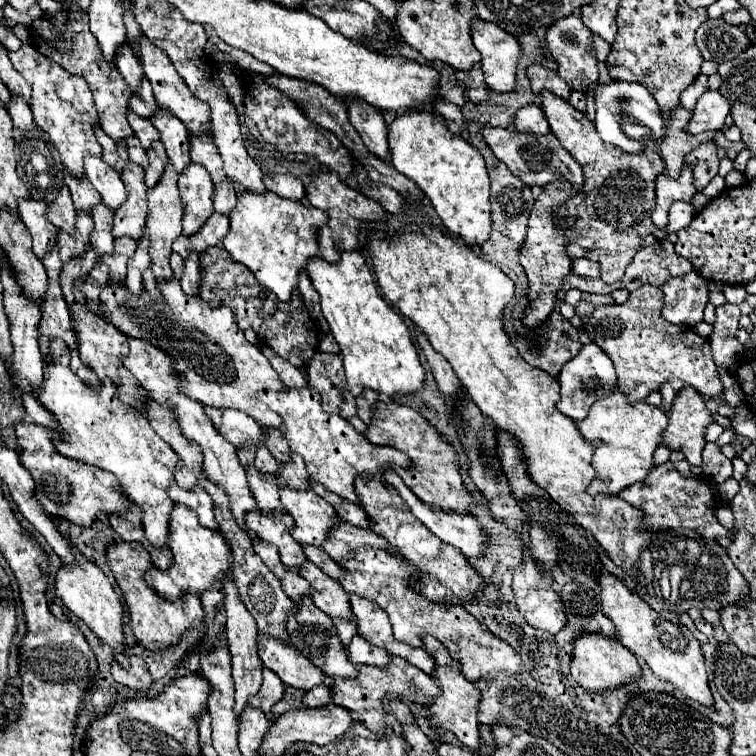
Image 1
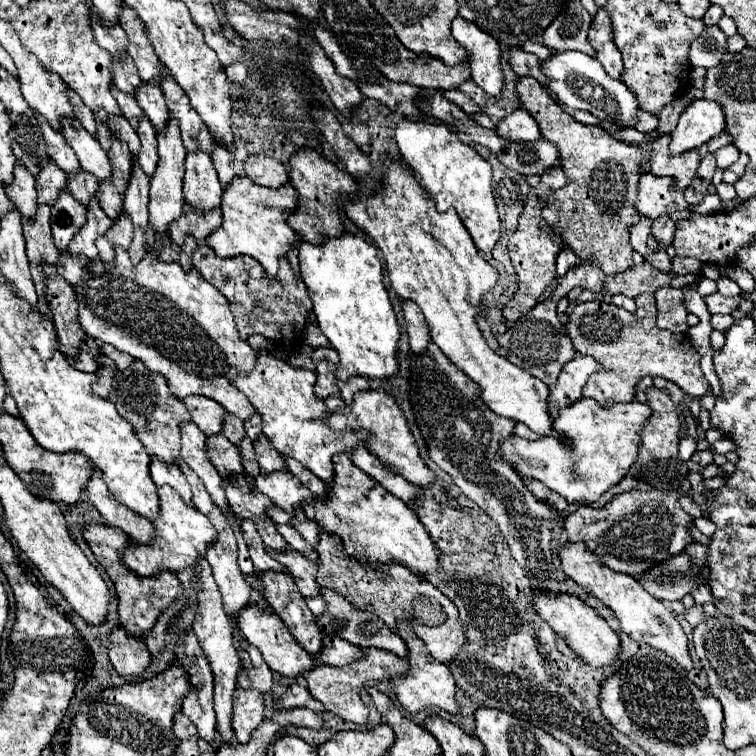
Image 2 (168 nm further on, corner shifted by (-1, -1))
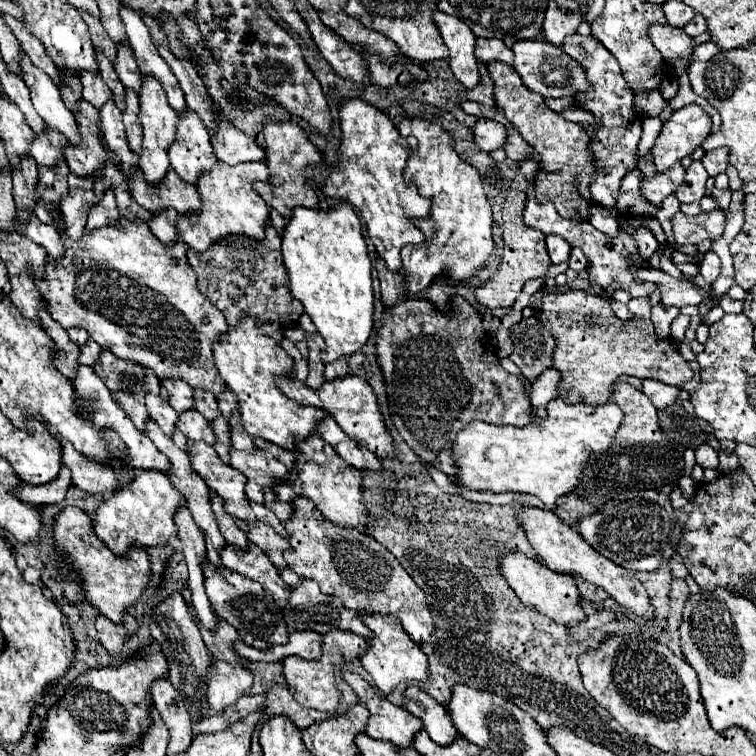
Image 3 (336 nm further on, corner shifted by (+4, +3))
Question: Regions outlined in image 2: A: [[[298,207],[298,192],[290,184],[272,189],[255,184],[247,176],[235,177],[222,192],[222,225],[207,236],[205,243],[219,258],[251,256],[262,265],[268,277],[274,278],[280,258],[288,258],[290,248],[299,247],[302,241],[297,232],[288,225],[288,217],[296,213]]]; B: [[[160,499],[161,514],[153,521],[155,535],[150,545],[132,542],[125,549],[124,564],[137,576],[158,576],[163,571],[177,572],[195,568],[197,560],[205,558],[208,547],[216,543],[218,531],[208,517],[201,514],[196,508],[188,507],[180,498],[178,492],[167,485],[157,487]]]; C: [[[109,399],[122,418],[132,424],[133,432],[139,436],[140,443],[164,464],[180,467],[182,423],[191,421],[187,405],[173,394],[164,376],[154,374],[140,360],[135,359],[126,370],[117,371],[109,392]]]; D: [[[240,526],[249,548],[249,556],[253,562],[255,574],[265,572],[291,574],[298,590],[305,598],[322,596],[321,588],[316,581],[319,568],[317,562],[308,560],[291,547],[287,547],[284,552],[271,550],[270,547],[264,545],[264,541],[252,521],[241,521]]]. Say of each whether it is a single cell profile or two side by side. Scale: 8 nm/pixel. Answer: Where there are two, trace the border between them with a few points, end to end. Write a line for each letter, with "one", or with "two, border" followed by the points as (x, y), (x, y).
A: one
B: one
C: one
D: two, border (267, 547), (269, 555), (276, 559), (290, 573)

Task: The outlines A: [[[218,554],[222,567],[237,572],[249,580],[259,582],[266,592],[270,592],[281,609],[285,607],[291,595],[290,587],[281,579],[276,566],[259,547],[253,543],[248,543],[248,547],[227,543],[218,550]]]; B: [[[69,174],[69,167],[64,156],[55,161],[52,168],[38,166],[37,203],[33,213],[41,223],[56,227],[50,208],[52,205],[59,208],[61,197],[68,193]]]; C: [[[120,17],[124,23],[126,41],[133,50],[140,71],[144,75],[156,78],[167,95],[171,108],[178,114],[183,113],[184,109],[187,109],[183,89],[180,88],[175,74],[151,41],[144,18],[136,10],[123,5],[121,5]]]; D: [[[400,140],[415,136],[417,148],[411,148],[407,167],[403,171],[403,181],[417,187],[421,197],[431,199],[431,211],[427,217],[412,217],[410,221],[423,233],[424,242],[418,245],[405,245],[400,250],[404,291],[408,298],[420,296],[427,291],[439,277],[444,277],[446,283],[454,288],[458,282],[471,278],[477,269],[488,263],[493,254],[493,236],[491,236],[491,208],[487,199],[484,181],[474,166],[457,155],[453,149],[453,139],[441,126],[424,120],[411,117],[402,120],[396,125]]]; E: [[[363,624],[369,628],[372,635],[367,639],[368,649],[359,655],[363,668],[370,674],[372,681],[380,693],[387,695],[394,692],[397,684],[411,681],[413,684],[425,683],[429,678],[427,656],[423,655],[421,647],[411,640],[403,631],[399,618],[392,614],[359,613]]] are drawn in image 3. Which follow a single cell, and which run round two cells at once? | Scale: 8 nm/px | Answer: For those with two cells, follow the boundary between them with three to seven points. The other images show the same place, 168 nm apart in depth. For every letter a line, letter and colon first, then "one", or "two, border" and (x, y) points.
A: one
B: one
C: one
D: one
E: one

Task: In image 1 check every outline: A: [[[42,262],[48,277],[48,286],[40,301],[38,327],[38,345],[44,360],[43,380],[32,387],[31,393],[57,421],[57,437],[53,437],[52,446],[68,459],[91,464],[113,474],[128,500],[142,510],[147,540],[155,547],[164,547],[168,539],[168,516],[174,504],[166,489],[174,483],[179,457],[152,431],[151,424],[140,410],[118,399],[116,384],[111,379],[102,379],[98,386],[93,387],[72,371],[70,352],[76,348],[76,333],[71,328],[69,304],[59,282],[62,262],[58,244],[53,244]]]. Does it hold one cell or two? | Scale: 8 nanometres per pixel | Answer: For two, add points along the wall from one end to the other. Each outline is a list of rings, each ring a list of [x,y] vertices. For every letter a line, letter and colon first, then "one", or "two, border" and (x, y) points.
A: two, border (71, 348), (59, 337), (53, 337), (47, 344), (47, 358), (44, 360)

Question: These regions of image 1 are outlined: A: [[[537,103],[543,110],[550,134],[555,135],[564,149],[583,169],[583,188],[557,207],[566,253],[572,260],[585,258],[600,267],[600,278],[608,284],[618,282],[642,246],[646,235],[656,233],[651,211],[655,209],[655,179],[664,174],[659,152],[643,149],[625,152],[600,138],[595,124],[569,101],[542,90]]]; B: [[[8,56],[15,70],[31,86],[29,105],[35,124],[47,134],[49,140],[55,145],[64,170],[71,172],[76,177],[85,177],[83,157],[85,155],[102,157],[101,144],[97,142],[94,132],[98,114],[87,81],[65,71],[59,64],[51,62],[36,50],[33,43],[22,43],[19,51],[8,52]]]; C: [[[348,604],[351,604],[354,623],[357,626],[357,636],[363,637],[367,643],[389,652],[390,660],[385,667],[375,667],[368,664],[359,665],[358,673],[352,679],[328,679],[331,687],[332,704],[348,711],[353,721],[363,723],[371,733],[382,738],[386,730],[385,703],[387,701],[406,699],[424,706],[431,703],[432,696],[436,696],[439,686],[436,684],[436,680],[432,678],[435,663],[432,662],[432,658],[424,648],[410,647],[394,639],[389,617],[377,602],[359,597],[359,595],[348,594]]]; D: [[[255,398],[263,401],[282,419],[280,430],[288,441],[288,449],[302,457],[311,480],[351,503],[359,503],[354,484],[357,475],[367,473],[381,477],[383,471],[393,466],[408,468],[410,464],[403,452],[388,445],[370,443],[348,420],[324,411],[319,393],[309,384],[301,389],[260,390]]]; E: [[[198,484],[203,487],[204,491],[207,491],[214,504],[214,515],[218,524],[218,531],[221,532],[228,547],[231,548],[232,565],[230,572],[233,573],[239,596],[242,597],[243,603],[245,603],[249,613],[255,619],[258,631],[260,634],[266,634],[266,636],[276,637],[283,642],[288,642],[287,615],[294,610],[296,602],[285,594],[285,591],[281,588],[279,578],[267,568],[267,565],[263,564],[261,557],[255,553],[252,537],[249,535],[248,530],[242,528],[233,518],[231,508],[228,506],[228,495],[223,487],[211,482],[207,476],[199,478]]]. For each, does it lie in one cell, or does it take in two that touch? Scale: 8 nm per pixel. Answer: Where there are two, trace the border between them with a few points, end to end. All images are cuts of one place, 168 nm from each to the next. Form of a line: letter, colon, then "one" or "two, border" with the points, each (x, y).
A: one
B: one
C: two, border (390, 656), (395, 655), (404, 658), (431, 676)
D: one
E: one

